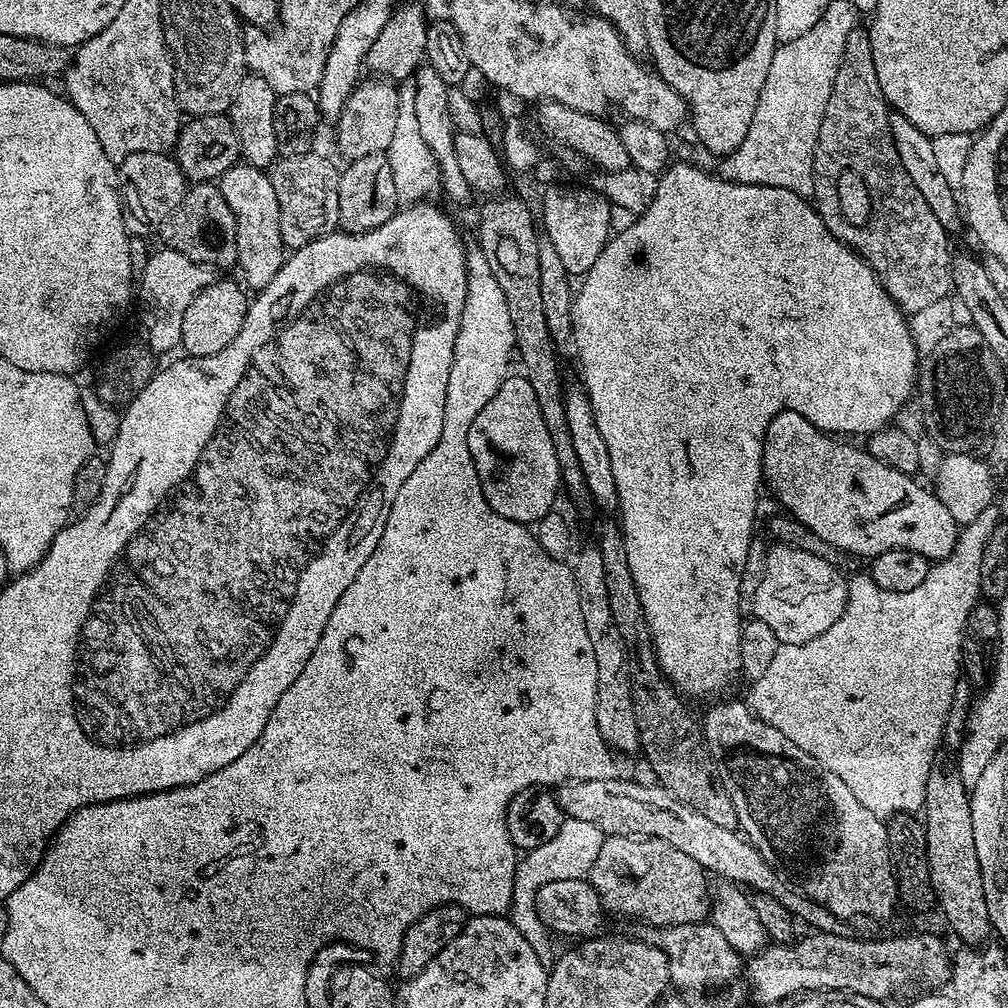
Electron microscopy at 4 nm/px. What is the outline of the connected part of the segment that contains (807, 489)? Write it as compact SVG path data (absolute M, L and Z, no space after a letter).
M783 412L770 422L770 426L766 430L766 438L764 439L764 480L766 481L767 491L769 488L776 495L777 502L784 507L781 509L799 524L806 526L814 534L818 534L818 538L830 542L830 546L846 550L851 556L873 558L884 551L901 548L902 550L910 550L917 554L922 554L930 562L945 560L956 548L958 523L951 516L946 506L939 500L935 491L928 489L927 492L918 481L912 480L916 478L913 478L909 473L900 472L897 468L891 468L888 464L883 464L878 458L871 456L863 447L855 448L852 444L839 444L836 440L839 439L833 438L829 433L820 431L819 428L815 428L805 416L797 412Z

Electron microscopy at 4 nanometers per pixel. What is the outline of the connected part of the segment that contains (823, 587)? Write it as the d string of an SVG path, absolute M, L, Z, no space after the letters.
M788 544L769 547L766 558L766 574L758 585L757 593L750 601L755 619L766 622L780 644L805 644L810 638L818 638L830 630L838 618L842 618L848 601L848 580L840 569L822 562L806 550L792 548Z

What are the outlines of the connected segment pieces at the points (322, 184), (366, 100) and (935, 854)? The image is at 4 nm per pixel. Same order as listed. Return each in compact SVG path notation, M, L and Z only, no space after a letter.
M293 154L281 159L271 171L274 198L278 198L278 227L285 249L295 250L319 236L327 236L339 225L340 211L336 197L334 172L317 154Z
M384 78L361 79L352 92L343 101L340 121L336 124L336 144L340 152L352 162L358 162L363 156L375 156L383 153L394 136L394 126L398 122L400 92L395 83Z
M933 767L928 774L926 782L926 794L924 795L924 806L922 819L926 830L926 846L930 854L930 878L932 888L936 892L936 904L944 911L952 932L958 939L964 940L965 945L980 946L993 935L992 919L984 893L982 882L982 870L978 862L978 850L974 844L974 822L972 821L972 798L969 785L963 775L952 768Z

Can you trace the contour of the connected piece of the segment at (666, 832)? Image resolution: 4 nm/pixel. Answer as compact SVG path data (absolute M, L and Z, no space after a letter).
M632 778L620 779L567 780L564 784L555 785L554 795L567 818L590 822L598 826L605 836L646 836L650 840L666 842L674 846L674 850L682 850L682 854L694 858L694 862L698 862L709 873L717 872L723 881L778 898L778 902L782 902L782 906L786 906L786 910L797 921L805 920L812 927L809 929L833 932L835 936L845 935L845 921L803 891L795 892L775 872L777 869L773 861L748 843L736 828L717 826L715 822L710 822L710 818L698 814L655 782L638 784Z

